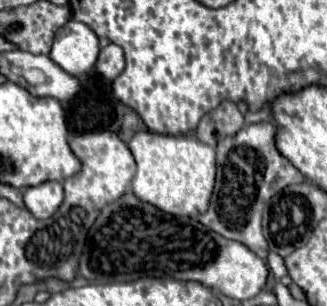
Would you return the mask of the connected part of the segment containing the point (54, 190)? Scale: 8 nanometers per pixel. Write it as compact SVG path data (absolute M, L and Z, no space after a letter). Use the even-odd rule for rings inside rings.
M42 182L24 190L24 204L36 218L50 218L62 204L64 188L60 182Z

